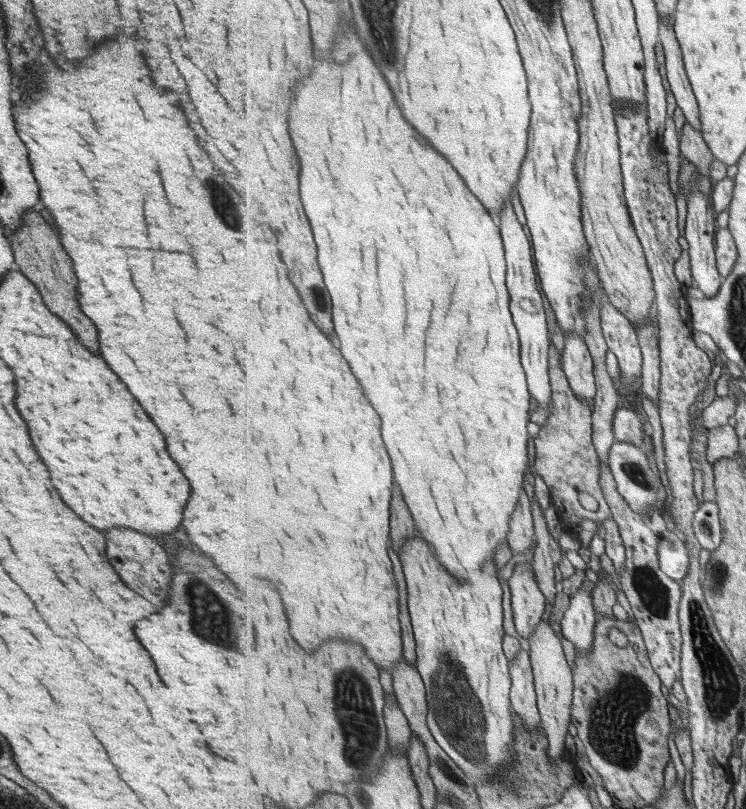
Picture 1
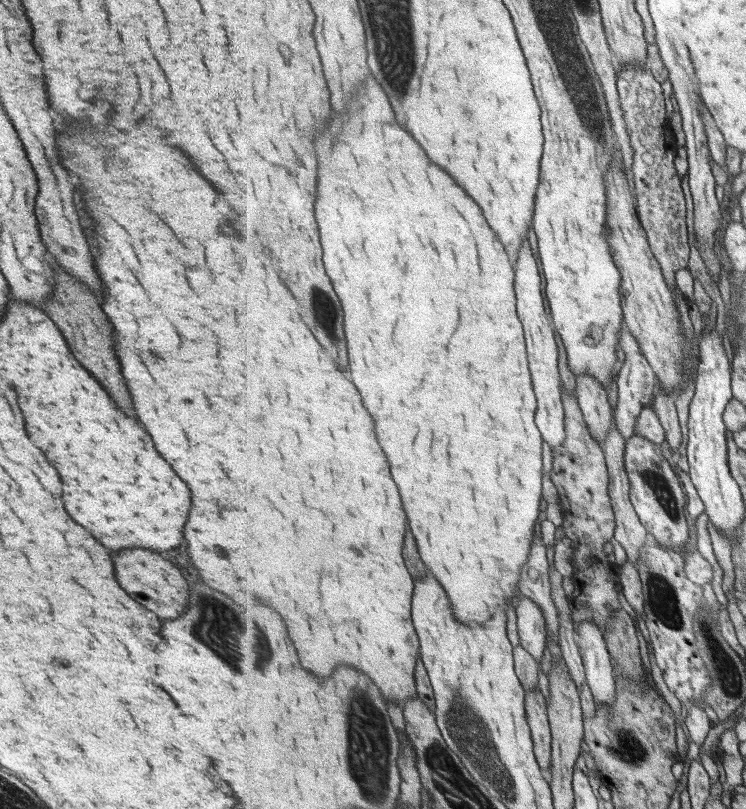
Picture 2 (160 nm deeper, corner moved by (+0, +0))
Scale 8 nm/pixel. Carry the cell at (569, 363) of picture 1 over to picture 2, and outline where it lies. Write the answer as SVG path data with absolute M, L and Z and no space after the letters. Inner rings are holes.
M577 375L575 391L591 435L603 446L614 422L606 388L591 375Z

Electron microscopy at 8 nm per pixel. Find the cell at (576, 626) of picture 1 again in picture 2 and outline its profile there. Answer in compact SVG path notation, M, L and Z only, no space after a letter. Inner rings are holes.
M584 620L577 626L577 632L576 642L584 660L593 699L598 704L614 704L618 697L618 684L602 628L592 620Z

